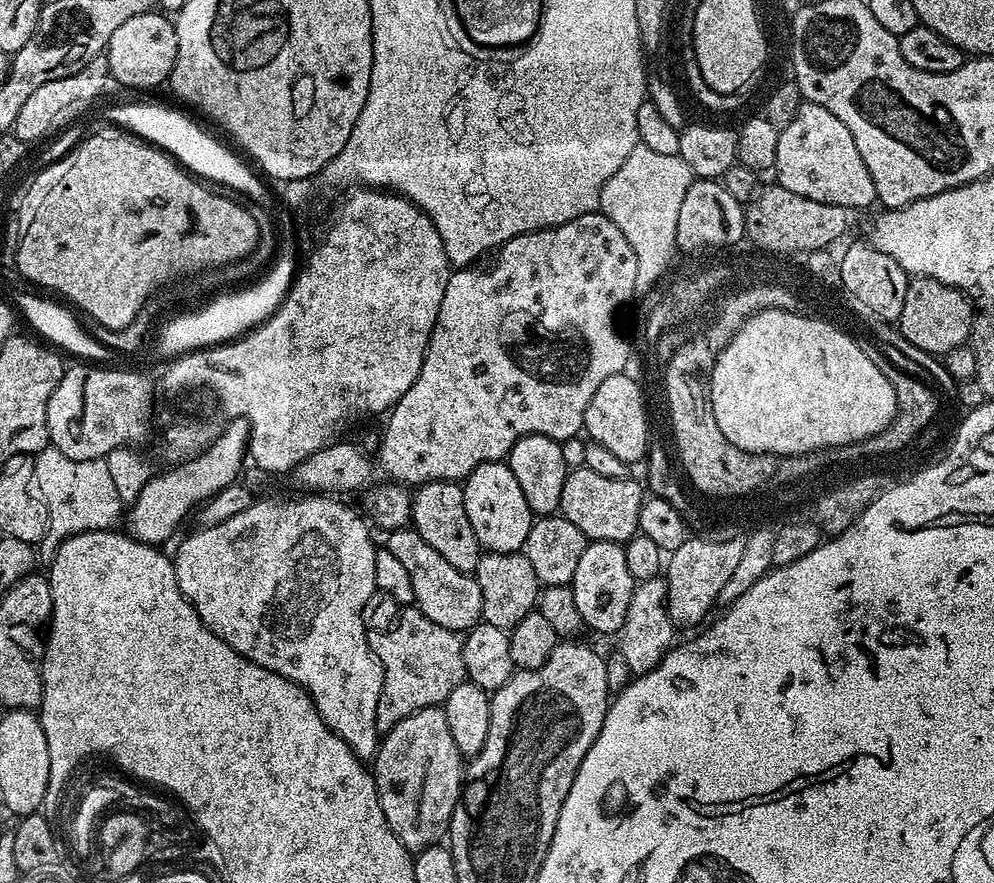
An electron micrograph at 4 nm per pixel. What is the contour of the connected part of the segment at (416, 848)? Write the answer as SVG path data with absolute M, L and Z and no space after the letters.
M443 707L418 710L383 733L370 771L376 779L382 814L407 852L421 852L447 837L466 768Z

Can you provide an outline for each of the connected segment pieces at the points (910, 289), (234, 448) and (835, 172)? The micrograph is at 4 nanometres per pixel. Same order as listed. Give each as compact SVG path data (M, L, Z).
M912 276L906 286L898 329L905 342L913 344L918 351L943 358L950 350L969 343L974 319L972 308L973 301L954 286L946 286L929 276Z
M239 416L223 428L222 434L205 452L175 465L174 470L157 473L142 488L137 500L129 505L130 512L128 514L127 511L126 514L127 533L144 544L163 545L162 542L175 532L182 520L187 515L189 517L196 507L216 494L218 490L237 483L245 467L244 458L247 459L250 441L249 420Z
M801 103L798 114L794 114L794 122L779 129L779 134L774 175L783 188L814 202L853 210L877 203L874 178L870 178L862 154L858 154L858 146L854 146L854 137L826 106Z

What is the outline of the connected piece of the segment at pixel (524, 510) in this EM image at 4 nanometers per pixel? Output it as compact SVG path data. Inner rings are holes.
M495 460L478 466L463 481L462 487L466 518L470 518L470 526L474 526L481 549L489 552L520 552L526 542L526 534L530 534L532 529L534 513L526 502L526 494L522 494L522 486L518 486L518 478L514 478L507 463Z

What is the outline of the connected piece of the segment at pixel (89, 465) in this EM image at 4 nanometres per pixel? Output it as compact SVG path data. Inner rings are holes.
M49 444L40 453L35 455L36 486L44 499L48 512L48 529L38 545L38 558L41 563L50 564L60 544L76 533L107 531L115 527L116 521L121 521L122 503L118 496L115 483L108 470L105 459L76 460L66 458L57 447Z

